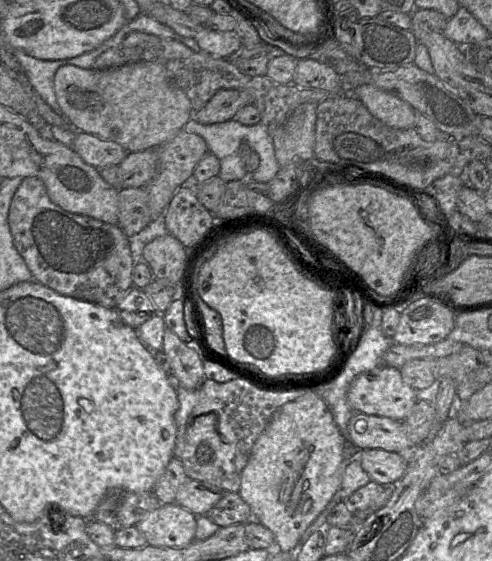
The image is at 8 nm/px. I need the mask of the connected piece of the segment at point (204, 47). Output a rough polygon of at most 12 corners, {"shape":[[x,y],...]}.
{"shape":[[201,27],[194,39],[202,52],[227,58],[242,45],[235,31]]}

